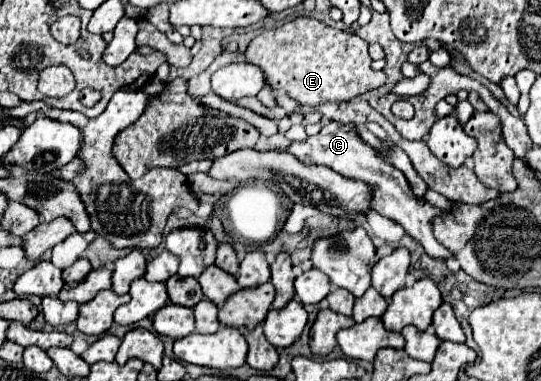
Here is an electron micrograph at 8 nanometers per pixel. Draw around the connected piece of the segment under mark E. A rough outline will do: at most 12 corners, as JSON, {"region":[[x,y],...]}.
{"region":[[305,16],[245,60],[301,106],[387,82],[363,38]]}

